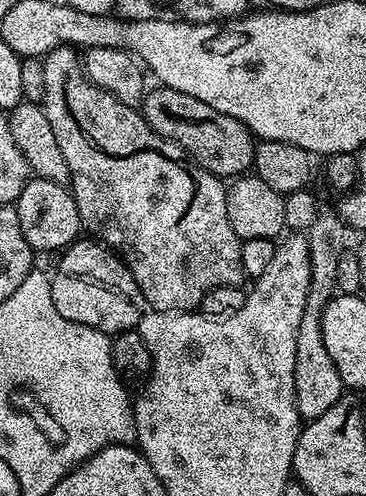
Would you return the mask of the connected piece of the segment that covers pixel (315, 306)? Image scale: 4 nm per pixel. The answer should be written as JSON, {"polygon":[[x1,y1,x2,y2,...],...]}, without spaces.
{"polygon":[[320,215,312,221,308,253,312,263,312,281,310,294,306,298,306,310,302,310,302,322,298,326,298,338,294,350,294,394,301,421,307,422,314,418,322,418,334,402,345,395,346,389,342,382,342,374,338,374,338,366,334,366,334,358,330,358,330,350,326,350,326,342,322,342,322,326,320,315,324,313,332,297,337,295,336,275,338,274,338,258,346,251,344,244,346,225,343,220,330,222]]}

